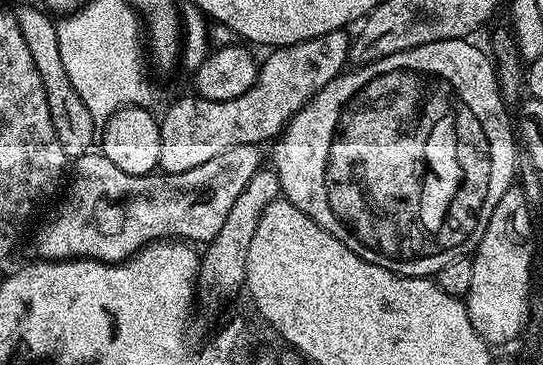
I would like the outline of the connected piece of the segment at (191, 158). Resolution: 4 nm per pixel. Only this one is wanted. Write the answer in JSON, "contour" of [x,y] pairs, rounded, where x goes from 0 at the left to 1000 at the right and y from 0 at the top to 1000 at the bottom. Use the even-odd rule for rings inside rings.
{"contour":[[[637,82],[608,85],[569,112],[505,132],[494,148],[499,153],[477,173],[477,208],[459,244],[451,244],[451,255],[444,255],[444,266],[429,266],[422,277],[385,277],[346,255],[339,271],[326,274],[293,326],[297,430],[291,466],[300,474],[341,474],[348,463],[363,463],[363,452],[378,452],[378,441],[392,441],[392,430],[436,397],[484,397],[490,381],[505,384],[529,345],[529,334],[641,181],[639,140],[646,132],[646,107],[639,93]]]}

